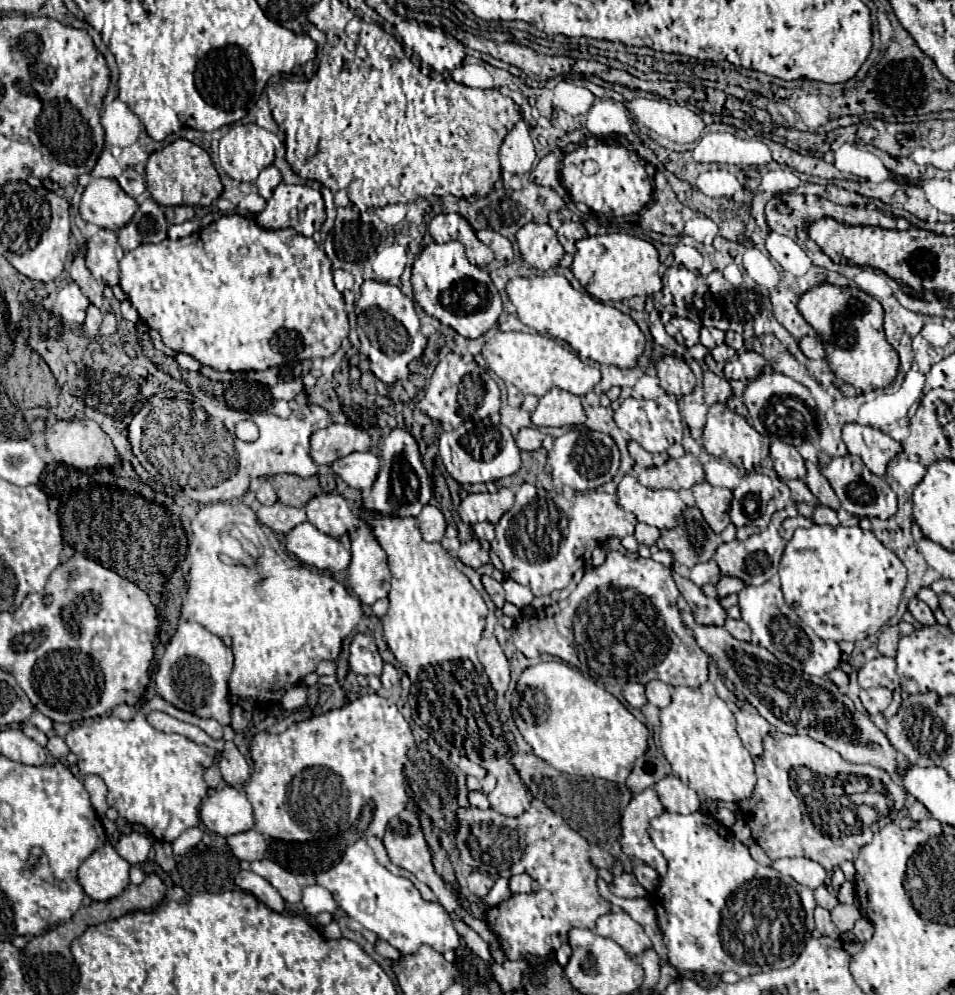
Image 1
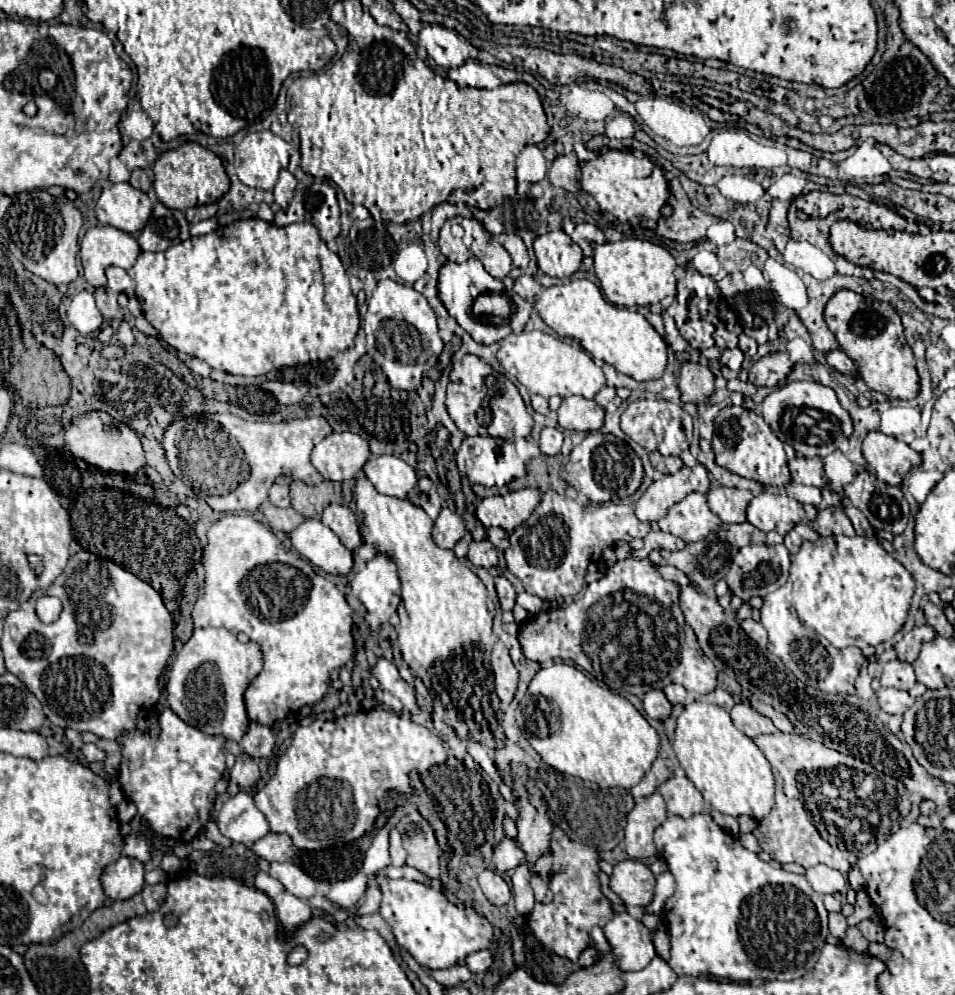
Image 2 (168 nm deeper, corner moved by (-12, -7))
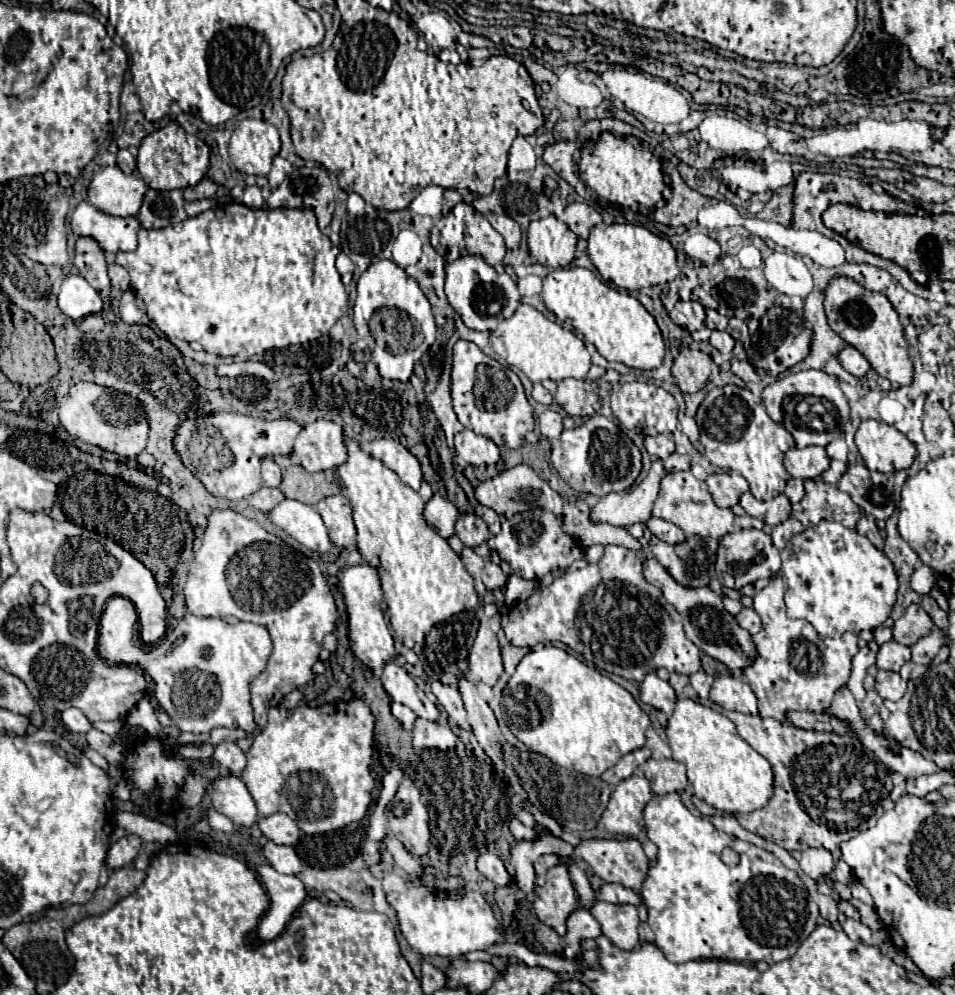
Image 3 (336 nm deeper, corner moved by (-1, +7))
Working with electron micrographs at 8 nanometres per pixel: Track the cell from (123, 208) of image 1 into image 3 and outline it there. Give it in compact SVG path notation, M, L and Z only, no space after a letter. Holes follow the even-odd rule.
M117 165L99 171L89 185L89 203L107 215L133 217L139 213L147 185L137 175L125 175Z

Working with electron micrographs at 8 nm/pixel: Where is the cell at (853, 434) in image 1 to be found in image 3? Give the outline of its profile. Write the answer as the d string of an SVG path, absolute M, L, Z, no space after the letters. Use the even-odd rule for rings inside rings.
M867 419L861 423L855 445L869 471L901 471L909 469L915 459L915 445L893 425Z

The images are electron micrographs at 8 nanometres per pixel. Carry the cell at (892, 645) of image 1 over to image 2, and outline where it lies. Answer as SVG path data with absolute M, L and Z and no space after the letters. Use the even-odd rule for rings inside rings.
M924 625L924 627L914 627L914 631L906 633L896 645L896 655L900 661L906 661L906 663L914 663L918 653L920 653L920 647L924 641L930 641L934 637L934 631L932 627Z

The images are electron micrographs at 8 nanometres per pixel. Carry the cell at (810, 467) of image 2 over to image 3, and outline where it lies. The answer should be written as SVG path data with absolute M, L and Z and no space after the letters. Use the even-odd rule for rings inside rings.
M793 447L785 453L785 469L797 479L815 479L829 469L829 455L823 447Z

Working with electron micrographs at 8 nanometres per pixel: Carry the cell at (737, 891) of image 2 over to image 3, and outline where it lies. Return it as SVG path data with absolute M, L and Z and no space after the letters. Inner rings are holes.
M667 793L661 797L653 795L645 807L643 817L647 835L659 847L659 853L655 865L647 871L639 893L645 907L649 909L647 923L655 933L655 945L663 949L667 959L675 963L693 959L725 959L739 963L767 961L771 965L793 957L799 945L817 927L819 909L807 887L801 883L797 873L787 869L773 853L715 829L703 817L695 817L681 803L677 793ZM725 847L731 847L739 853L739 865L727 867L719 859Z

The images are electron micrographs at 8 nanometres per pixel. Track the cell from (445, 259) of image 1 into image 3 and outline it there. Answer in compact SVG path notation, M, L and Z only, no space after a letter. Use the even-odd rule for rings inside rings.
M459 257L459 261L447 263L445 293L451 307L461 315L463 323L475 331L493 331L503 319L511 317L521 303L521 295L513 279L507 273L499 275L481 257Z

